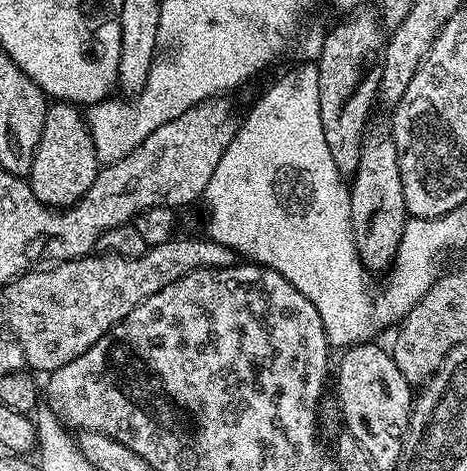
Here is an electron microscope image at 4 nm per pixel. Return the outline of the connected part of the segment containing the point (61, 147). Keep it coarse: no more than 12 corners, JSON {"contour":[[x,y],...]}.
{"contour":[[54,101],[27,181],[68,208],[99,169],[85,115]]}

